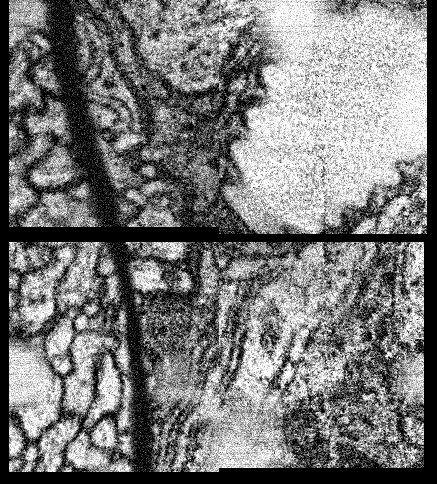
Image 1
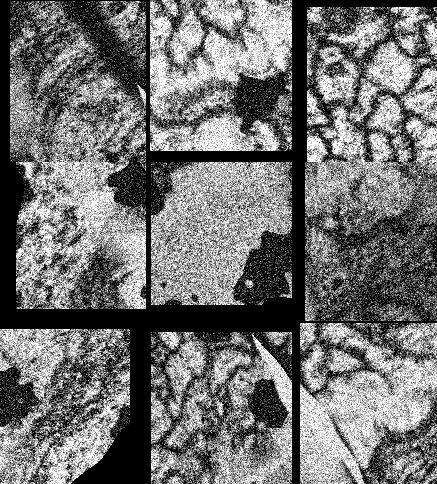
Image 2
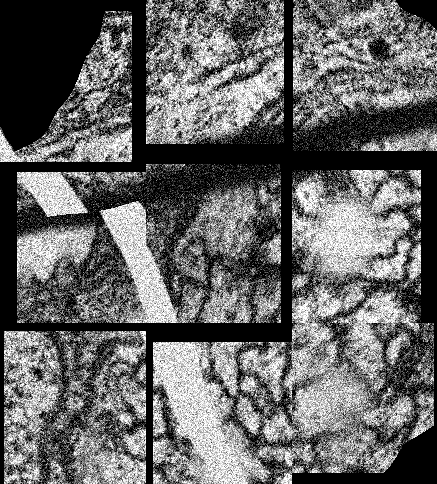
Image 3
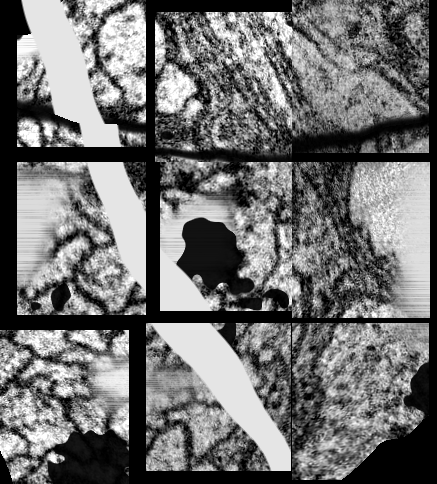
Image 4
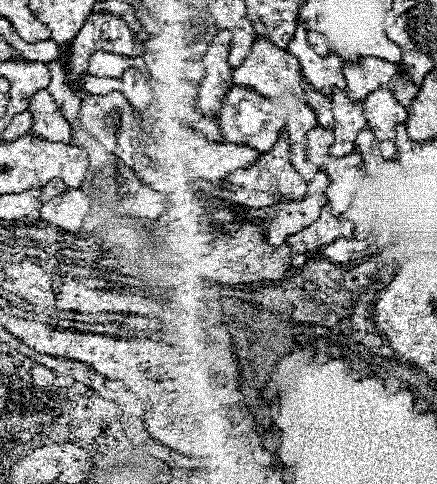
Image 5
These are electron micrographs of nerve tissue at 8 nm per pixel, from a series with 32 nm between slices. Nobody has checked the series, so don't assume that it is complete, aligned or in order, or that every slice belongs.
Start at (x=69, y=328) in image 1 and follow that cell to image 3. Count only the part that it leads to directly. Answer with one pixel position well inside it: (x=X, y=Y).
(x=384, y=269)

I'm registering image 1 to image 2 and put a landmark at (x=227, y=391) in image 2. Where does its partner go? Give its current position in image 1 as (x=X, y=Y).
(x=82, y=330)

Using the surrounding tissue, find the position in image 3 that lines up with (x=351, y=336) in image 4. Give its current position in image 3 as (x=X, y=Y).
(x=38, y=365)

